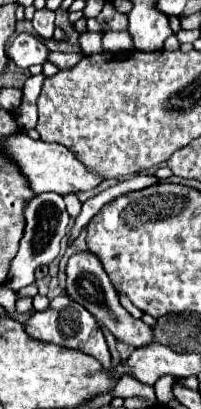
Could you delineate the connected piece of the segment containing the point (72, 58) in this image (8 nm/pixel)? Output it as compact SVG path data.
M50 52L48 61L55 64L60 70L70 69L74 67L82 58L84 54L80 53L61 53Z

